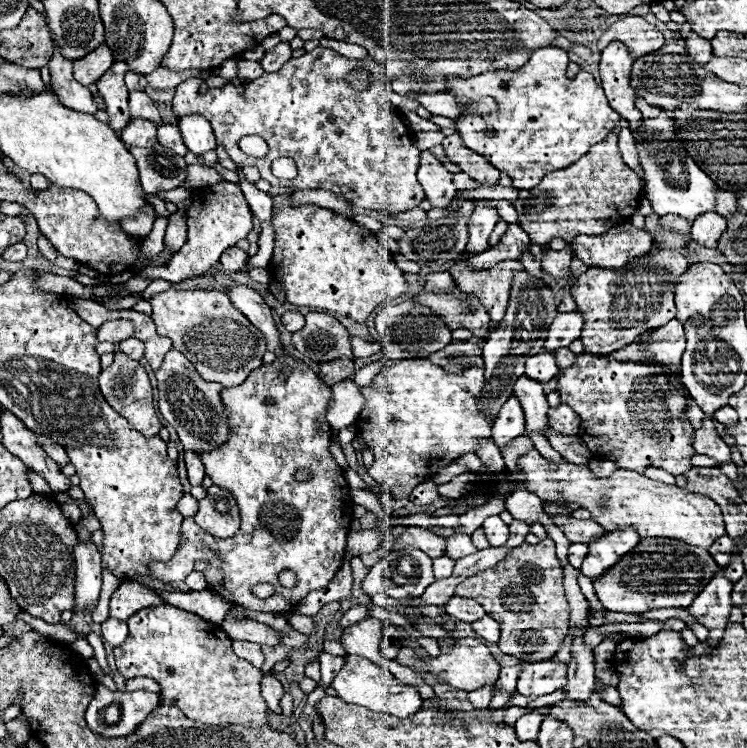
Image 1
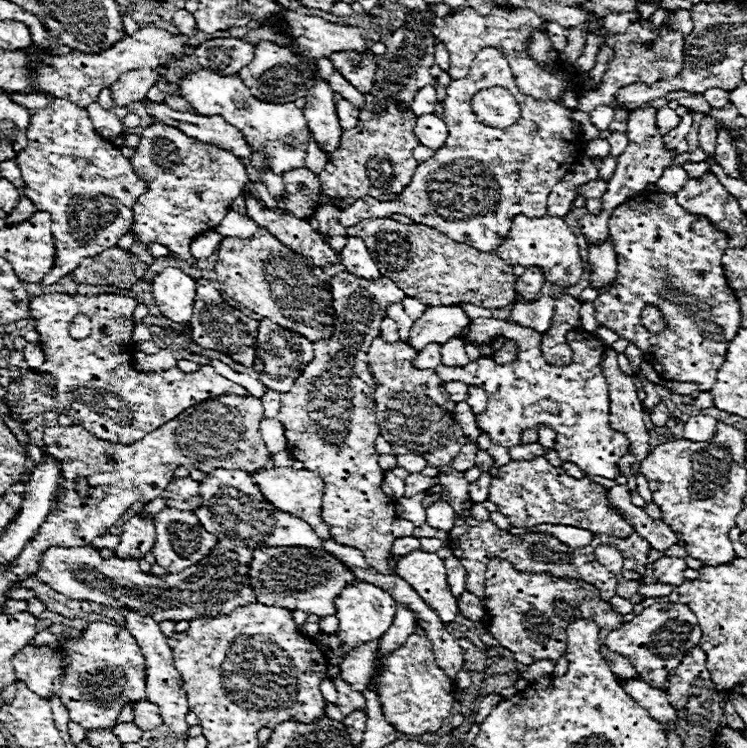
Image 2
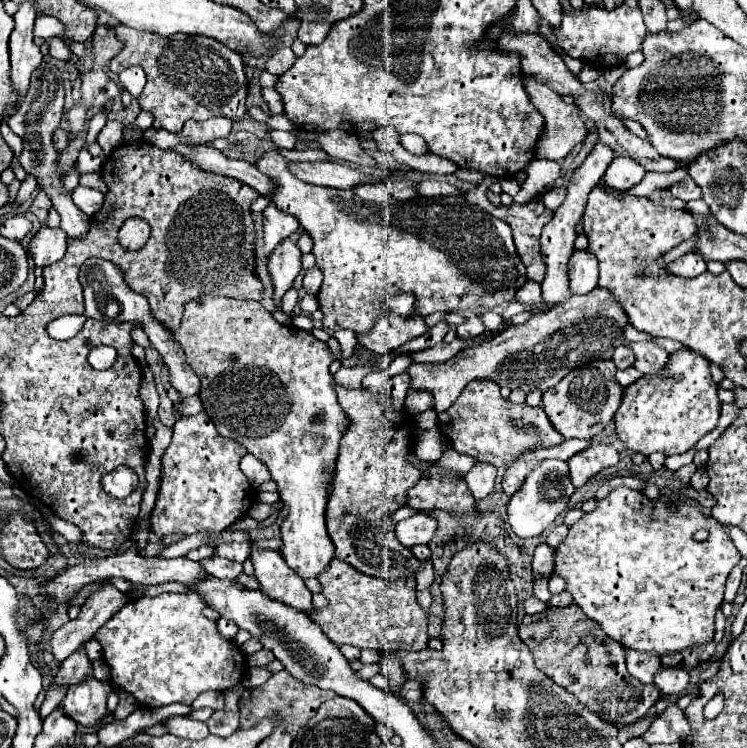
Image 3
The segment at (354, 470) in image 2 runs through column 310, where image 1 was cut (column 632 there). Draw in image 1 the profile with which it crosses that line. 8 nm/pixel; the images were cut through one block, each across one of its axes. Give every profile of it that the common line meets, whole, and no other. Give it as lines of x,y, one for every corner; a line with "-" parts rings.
580,354
576,358
576,364
568,370
558,372
558,386
556,392
560,394
560,400
580,416
580,432
578,438
584,446
592,452
594,458
616,462
618,468
632,468
636,472
642,472
648,466
662,468
670,472
672,476
680,476
692,468
690,460
696,454
692,448
692,436
694,428
688,422
688,434
656,434
666,432
670,422
686,422
686,406
690,402
688,390
678,384
676,388
670,386
670,372
666,368
660,368
660,364
648,364
648,362
618,362
608,360
606,356
588,356

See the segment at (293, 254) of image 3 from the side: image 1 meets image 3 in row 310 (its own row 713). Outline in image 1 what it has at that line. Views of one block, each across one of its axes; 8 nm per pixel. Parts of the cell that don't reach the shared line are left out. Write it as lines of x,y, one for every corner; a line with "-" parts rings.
262,674
262,696
274,714
282,714
282,708
278,704
282,694
284,694
284,688
280,680
276,680
276,676
272,674

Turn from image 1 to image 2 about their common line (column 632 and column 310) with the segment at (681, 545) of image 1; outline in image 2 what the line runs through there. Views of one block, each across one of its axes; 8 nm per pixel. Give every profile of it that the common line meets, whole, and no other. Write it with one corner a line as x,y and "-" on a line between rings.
272,546
254,550
248,576
260,604
280,604
282,608
302,610
316,616
336,614
334,598
346,586
356,582
356,576
350,572
350,568
332,554
328,554
328,558
320,558
316,552
298,546

